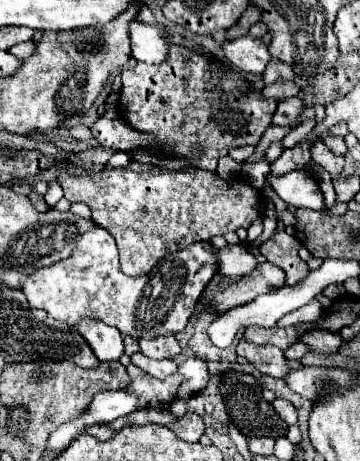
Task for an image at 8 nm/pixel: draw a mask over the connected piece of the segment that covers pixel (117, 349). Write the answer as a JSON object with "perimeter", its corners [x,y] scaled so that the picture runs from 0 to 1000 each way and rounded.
{"perimeter":[[[225,692],[203,714],[247,744],[247,753],[258,757],[275,783],[325,783],[342,770],[342,735],[325,709],[303,709],[297,701],[281,701],[275,692]]]}

